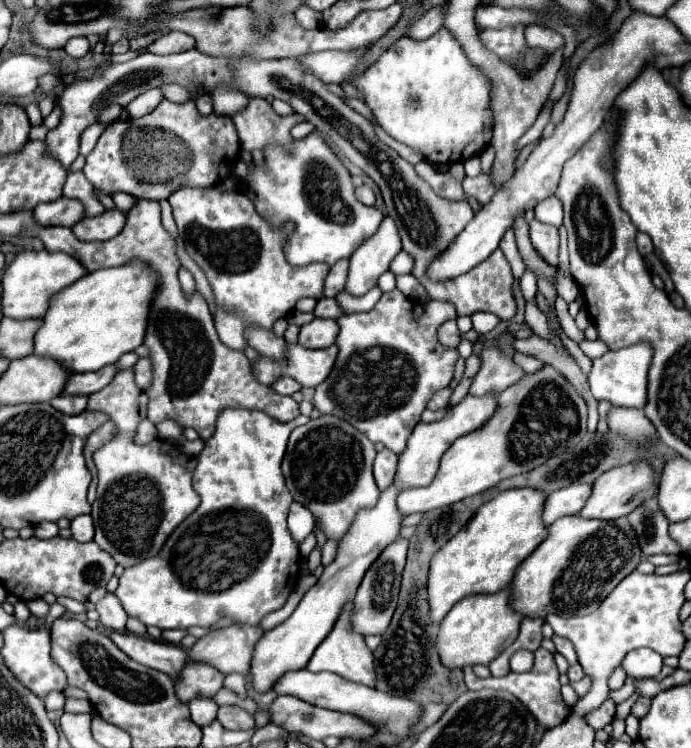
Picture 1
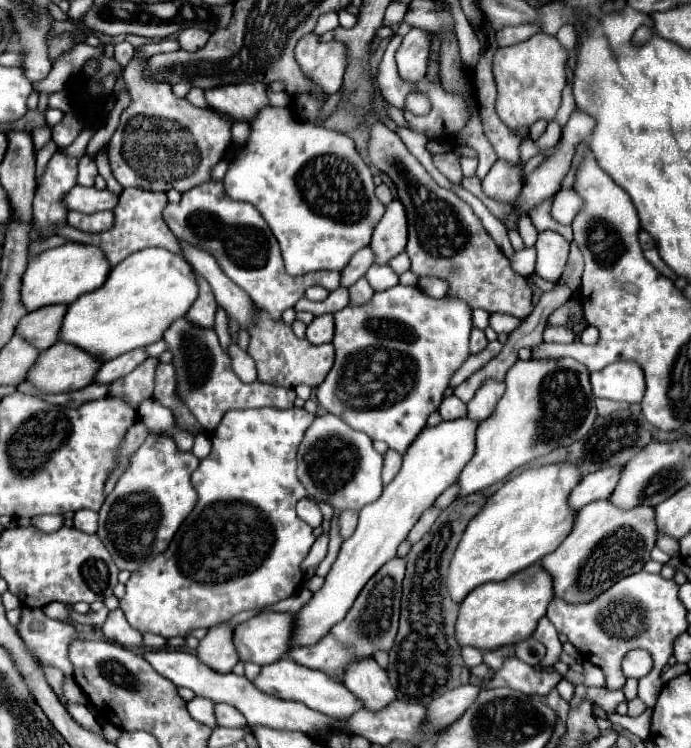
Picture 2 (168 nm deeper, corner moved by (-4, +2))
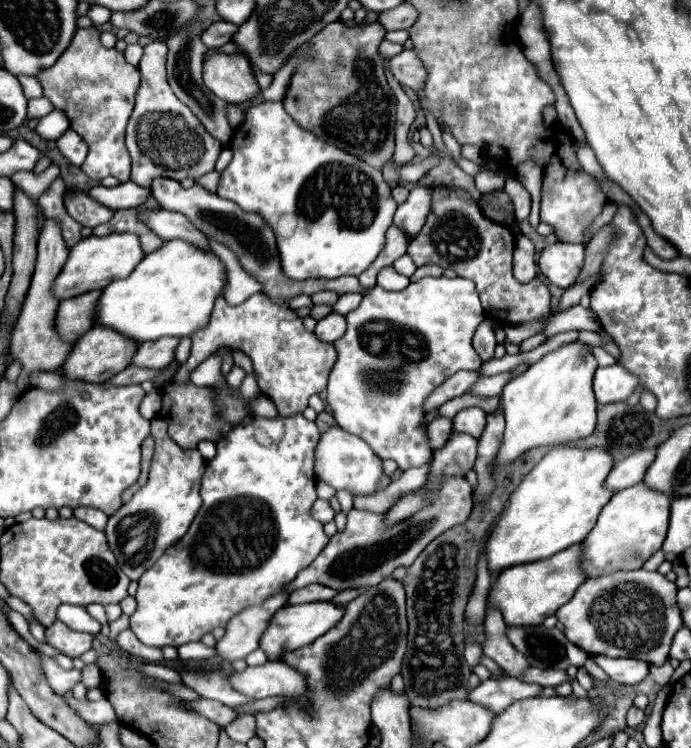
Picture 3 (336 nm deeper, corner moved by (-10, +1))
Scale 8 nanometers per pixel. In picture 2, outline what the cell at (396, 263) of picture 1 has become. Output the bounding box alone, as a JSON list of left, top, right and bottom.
[388,252,410,274]

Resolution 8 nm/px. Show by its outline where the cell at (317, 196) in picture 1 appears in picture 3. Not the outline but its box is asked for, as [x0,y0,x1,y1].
[216,101,396,279]

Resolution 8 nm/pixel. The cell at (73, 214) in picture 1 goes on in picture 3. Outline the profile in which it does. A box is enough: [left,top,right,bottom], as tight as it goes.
[88,181,150,211]

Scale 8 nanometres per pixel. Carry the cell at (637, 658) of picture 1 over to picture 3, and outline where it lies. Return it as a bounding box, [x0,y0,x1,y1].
[594,655,650,685]

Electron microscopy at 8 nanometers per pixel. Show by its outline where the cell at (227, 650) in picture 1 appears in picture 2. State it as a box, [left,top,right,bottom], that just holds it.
[234,612,294,666]

